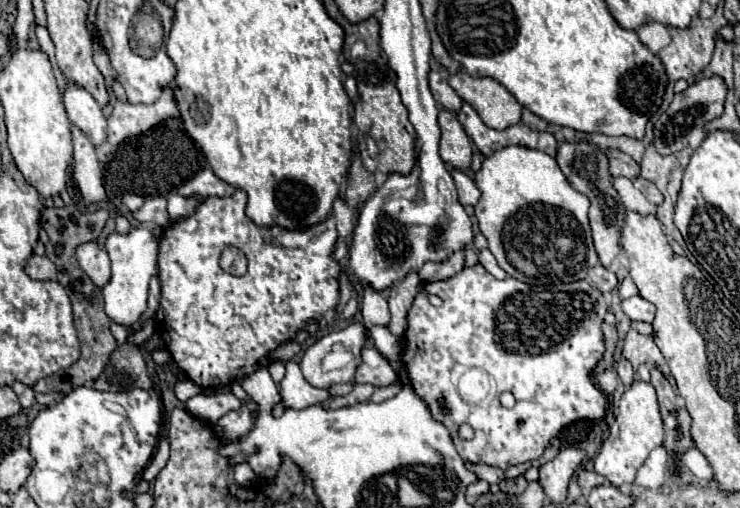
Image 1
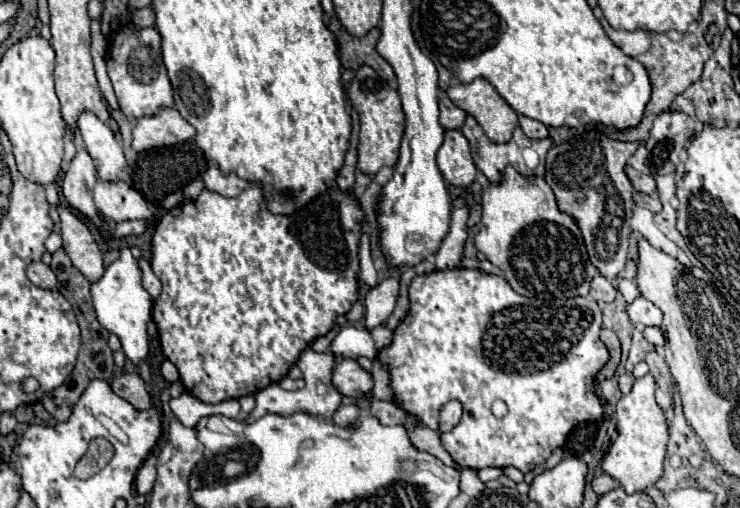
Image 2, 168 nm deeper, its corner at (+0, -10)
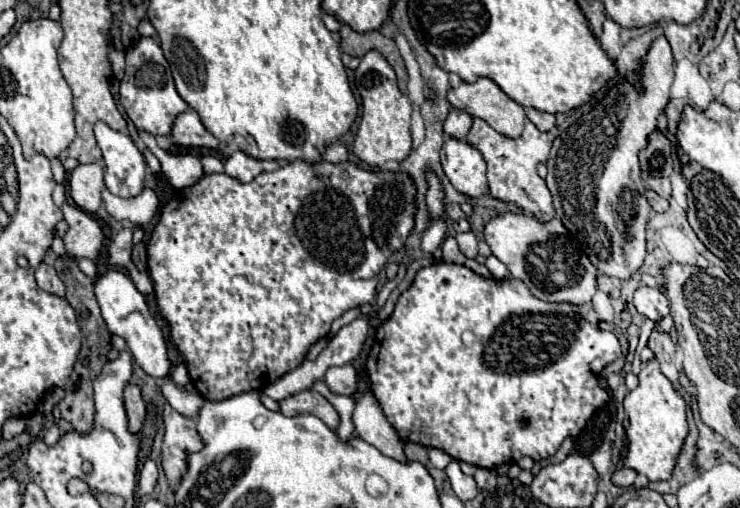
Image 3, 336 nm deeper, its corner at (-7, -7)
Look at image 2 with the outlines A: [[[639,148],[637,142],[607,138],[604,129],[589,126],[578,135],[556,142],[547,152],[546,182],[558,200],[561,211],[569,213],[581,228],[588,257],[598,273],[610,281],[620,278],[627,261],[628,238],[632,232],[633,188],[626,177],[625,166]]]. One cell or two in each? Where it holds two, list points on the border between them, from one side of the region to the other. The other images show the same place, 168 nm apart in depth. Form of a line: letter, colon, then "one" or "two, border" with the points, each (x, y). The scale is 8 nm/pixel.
A: one

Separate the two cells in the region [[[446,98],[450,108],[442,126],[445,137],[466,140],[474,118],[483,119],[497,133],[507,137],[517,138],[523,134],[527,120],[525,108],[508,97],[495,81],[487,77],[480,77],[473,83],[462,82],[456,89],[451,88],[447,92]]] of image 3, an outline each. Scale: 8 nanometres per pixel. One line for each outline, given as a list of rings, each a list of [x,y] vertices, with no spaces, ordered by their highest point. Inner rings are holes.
[[[480,77],[473,83],[462,82],[456,89],[451,88],[447,92],[446,98],[450,107],[461,109],[461,111],[469,113],[471,117],[483,119],[501,135],[517,138],[523,134],[527,120],[525,108],[508,97],[495,81],[487,77]]]
[[[450,107],[449,114],[442,126],[444,136],[454,137],[457,140],[466,140],[466,135],[471,130],[473,119],[474,117],[471,117],[469,113]]]

